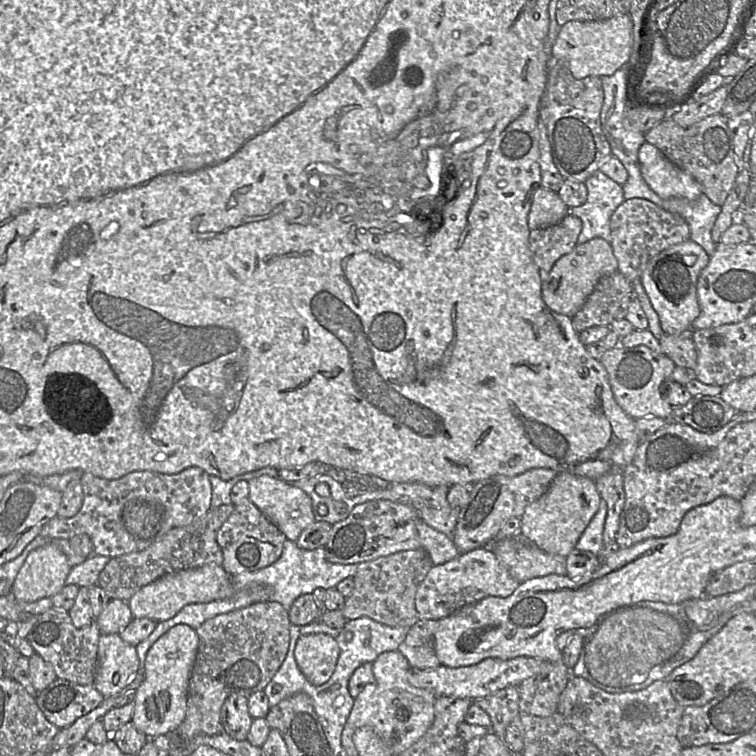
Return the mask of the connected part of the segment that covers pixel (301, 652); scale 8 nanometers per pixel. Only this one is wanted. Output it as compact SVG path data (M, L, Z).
M322 633L302 635L294 649L296 663L315 686L326 683L332 676L340 648L335 638Z

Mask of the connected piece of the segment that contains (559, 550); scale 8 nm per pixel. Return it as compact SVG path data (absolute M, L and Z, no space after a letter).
M558 473L547 491L526 507L520 518L520 533L543 551L566 557L576 549L579 538L597 513L601 501L595 480L572 473Z

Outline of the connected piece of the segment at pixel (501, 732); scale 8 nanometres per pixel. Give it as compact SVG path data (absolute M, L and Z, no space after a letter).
M509 686L472 702L487 712L491 718L490 731L504 741L505 729L520 714L518 687Z

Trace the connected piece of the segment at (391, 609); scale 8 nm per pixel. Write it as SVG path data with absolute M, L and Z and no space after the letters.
M424 549L400 551L358 564L354 588L345 600L342 615L347 620L369 617L390 627L412 627L419 621L415 608L417 588L433 566Z

